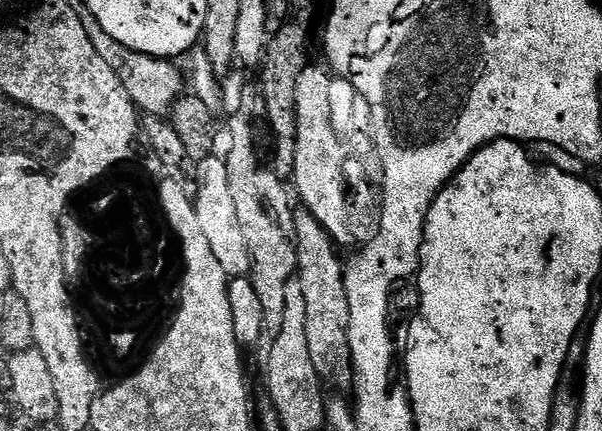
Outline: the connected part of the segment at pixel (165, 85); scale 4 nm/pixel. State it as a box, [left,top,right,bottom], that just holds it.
[91,25,189,117]

